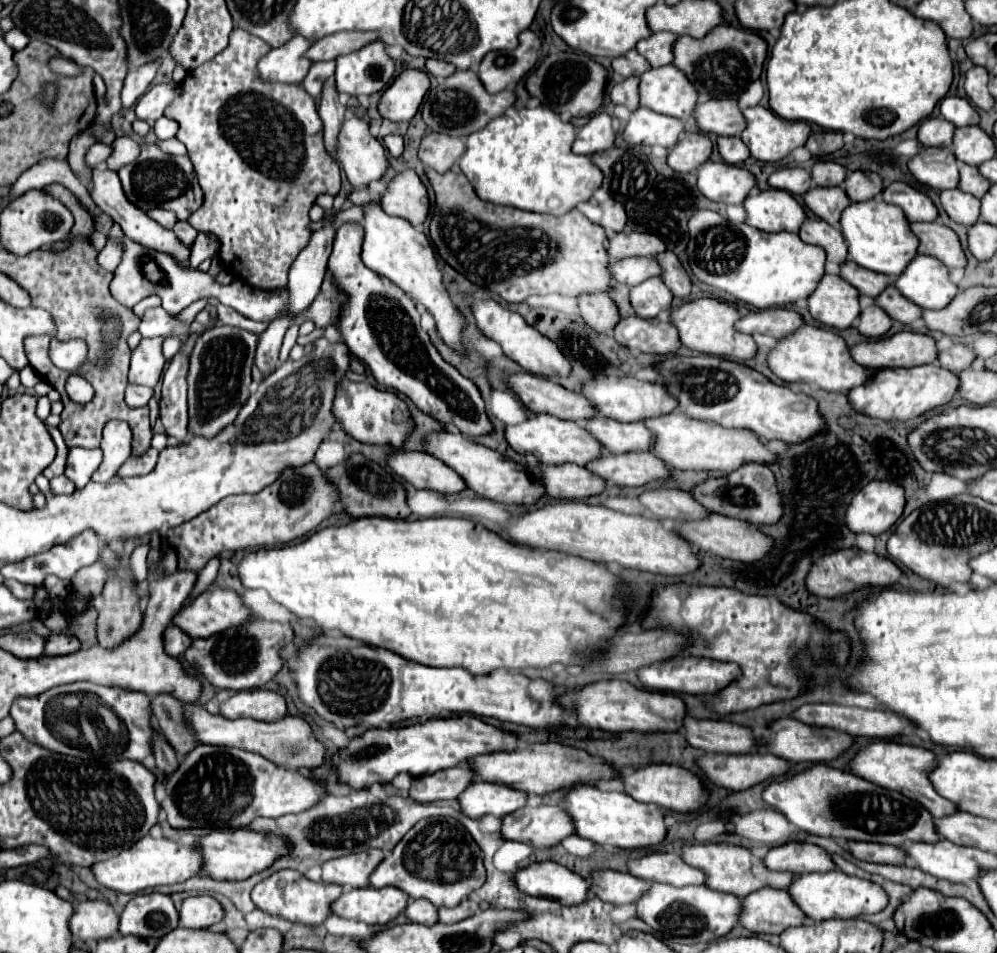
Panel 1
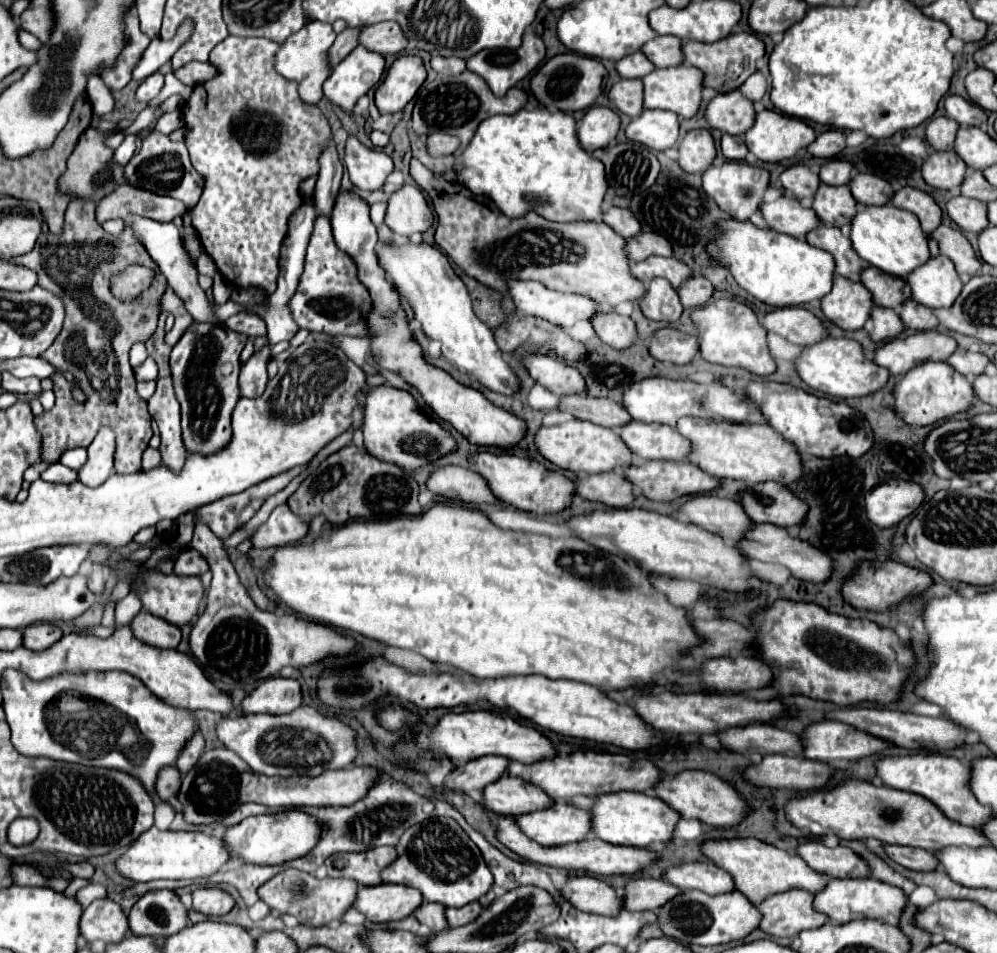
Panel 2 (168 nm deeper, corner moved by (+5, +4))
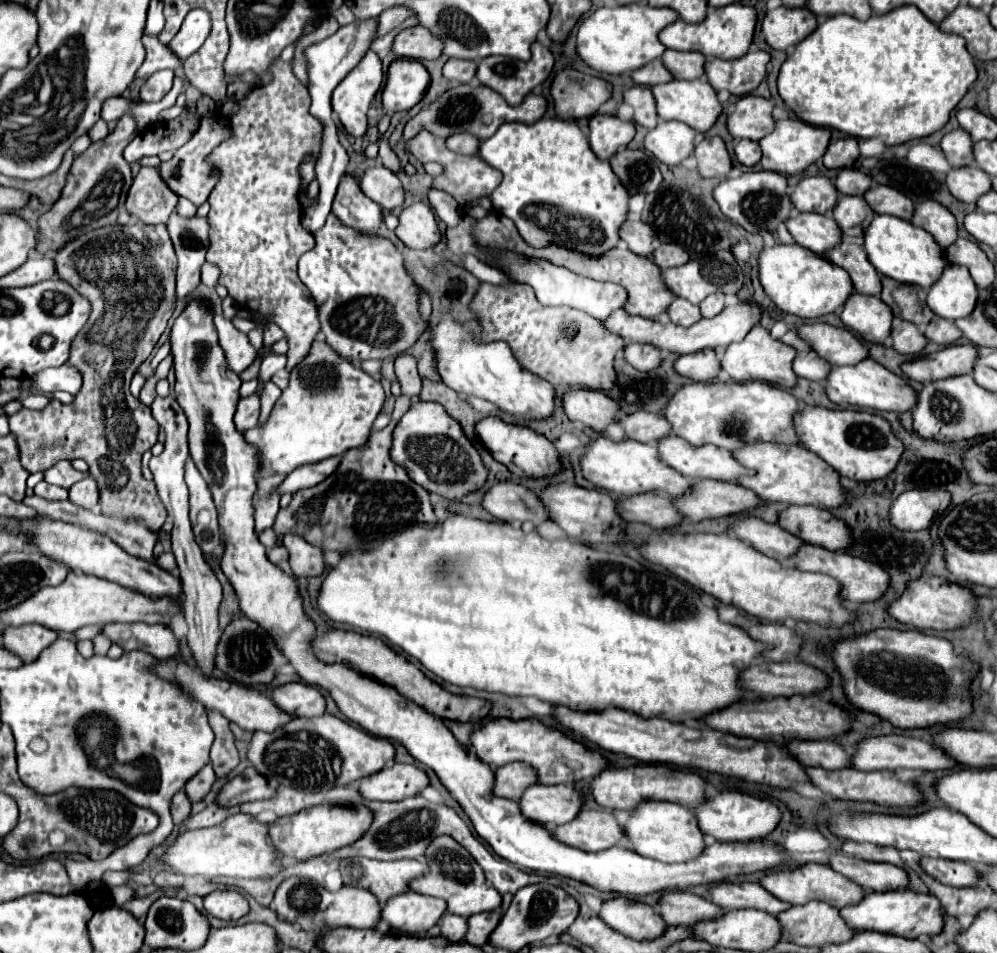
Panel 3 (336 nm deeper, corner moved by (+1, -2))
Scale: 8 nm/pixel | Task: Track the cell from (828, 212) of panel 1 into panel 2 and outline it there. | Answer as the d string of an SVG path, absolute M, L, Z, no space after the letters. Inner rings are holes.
M820 184L814 196L812 208L816 210L816 214L824 224L836 226L836 228L850 224L852 218L856 216L856 200L852 198L852 192L848 190L848 186Z

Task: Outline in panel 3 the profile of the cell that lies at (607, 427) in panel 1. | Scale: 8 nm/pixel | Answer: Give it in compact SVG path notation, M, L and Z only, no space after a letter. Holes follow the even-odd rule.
M668 434L656 442L660 460L678 470L688 480L726 480L732 482L744 474L744 468L732 460L730 452L716 446L692 446L674 434Z

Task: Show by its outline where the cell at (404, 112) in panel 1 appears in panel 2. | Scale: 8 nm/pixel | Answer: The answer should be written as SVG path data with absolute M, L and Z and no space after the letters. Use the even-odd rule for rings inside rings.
M400 56L394 60L374 98L380 114L402 112L426 80L426 68L420 56Z

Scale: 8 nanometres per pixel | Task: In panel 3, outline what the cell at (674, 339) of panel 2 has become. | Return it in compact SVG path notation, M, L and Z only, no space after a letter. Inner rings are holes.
M712 348L692 352L692 354L682 354L674 362L674 370L686 378L692 378L696 382L712 380L718 374L718 358Z

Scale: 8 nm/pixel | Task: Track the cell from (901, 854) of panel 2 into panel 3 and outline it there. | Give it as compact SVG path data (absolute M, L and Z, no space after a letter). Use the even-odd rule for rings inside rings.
M922 858L920 866L934 880L948 884L948 886L956 886L956 888L974 886L978 880L978 870L966 862L954 862L954 860L942 860L942 858Z

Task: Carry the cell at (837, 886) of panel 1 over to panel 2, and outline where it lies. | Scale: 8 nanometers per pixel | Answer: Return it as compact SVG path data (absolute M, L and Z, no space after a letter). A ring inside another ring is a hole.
M832 878L828 886L814 896L814 906L818 912L828 914L830 922L834 924L844 924L852 920L864 920L864 918L888 918L894 916L900 920L900 914L904 912L908 904L908 896L904 894L902 888L896 888L892 884L874 880L874 878L846 878L838 880Z

